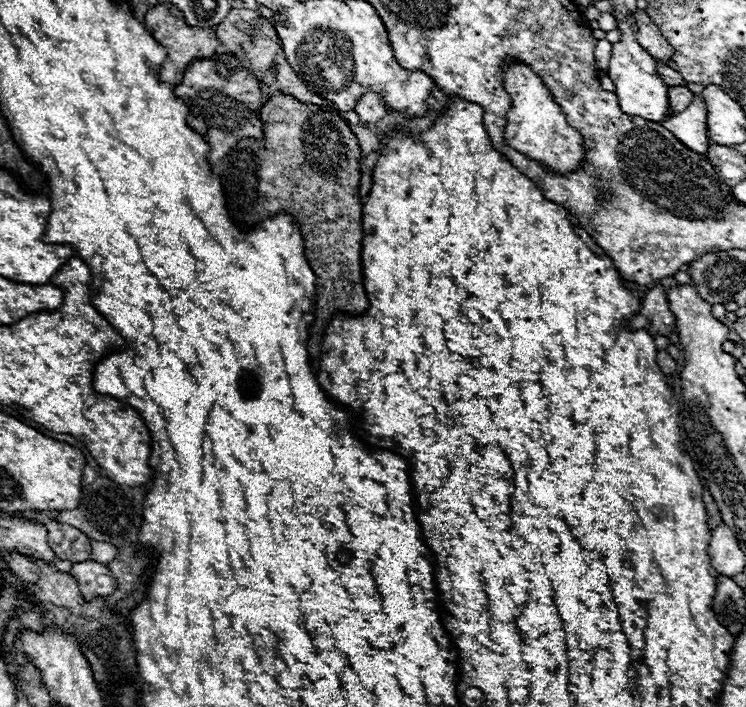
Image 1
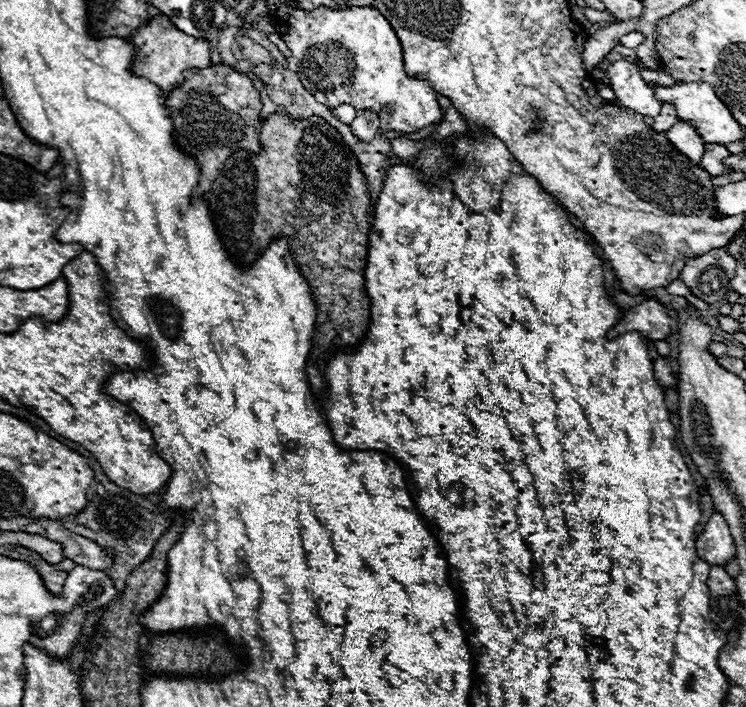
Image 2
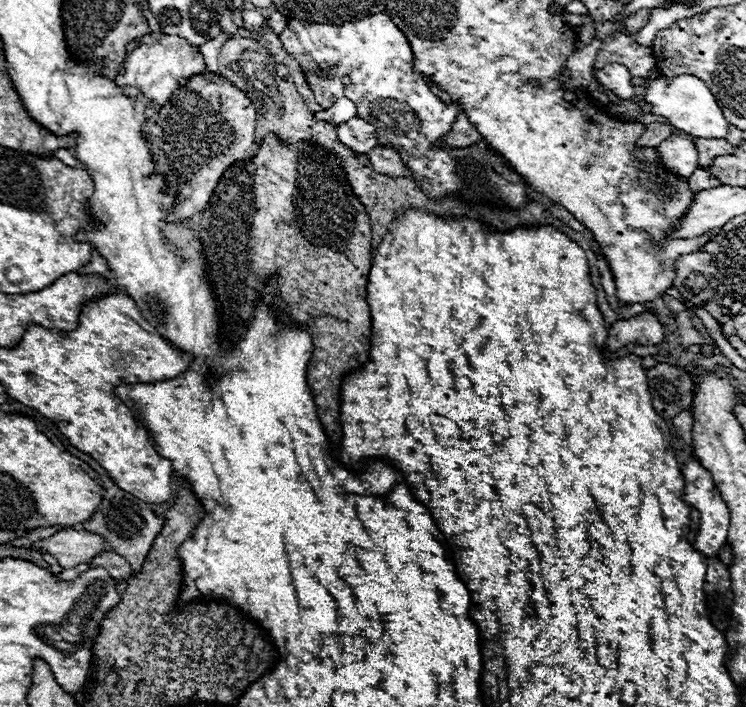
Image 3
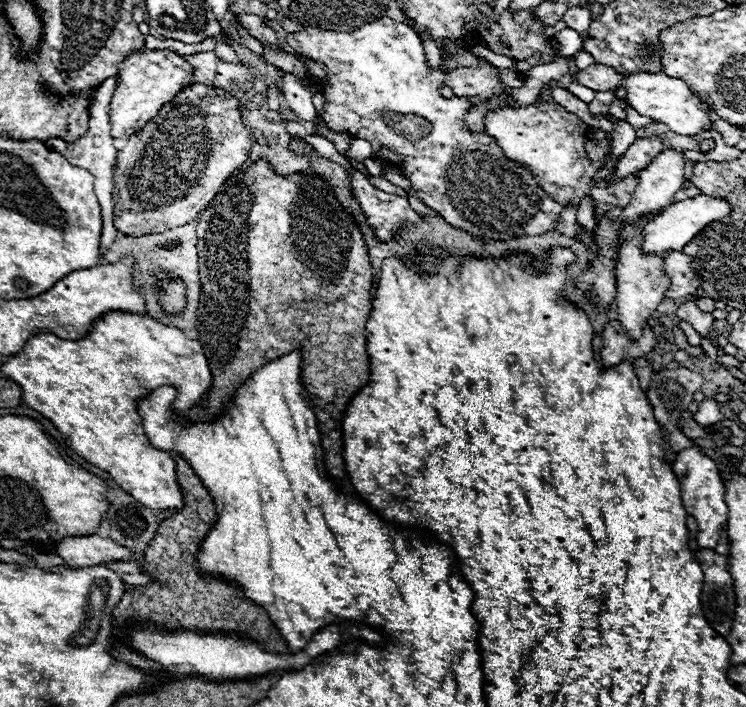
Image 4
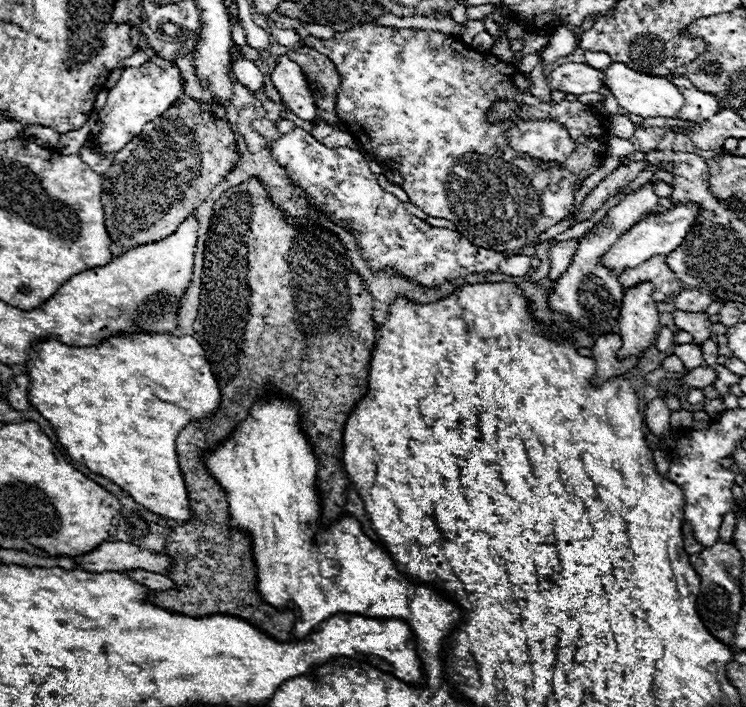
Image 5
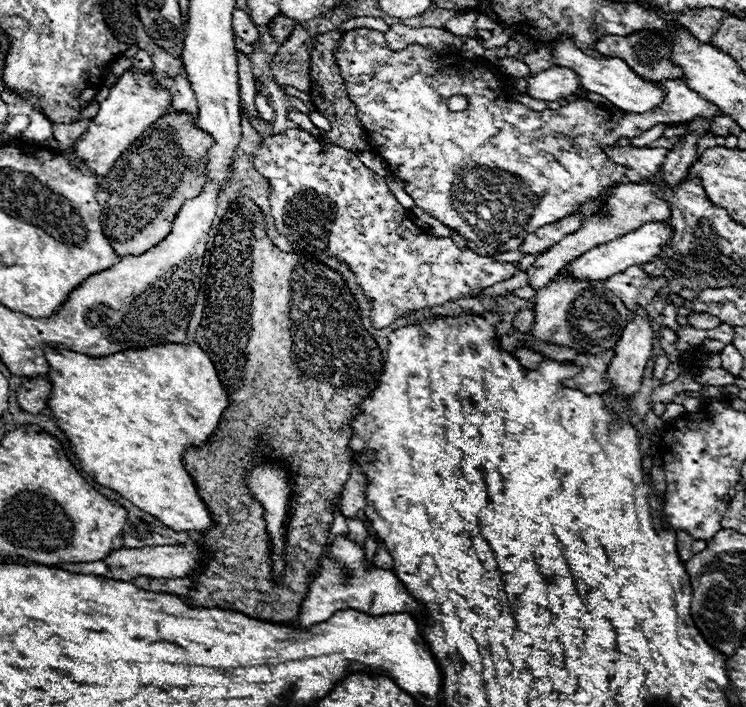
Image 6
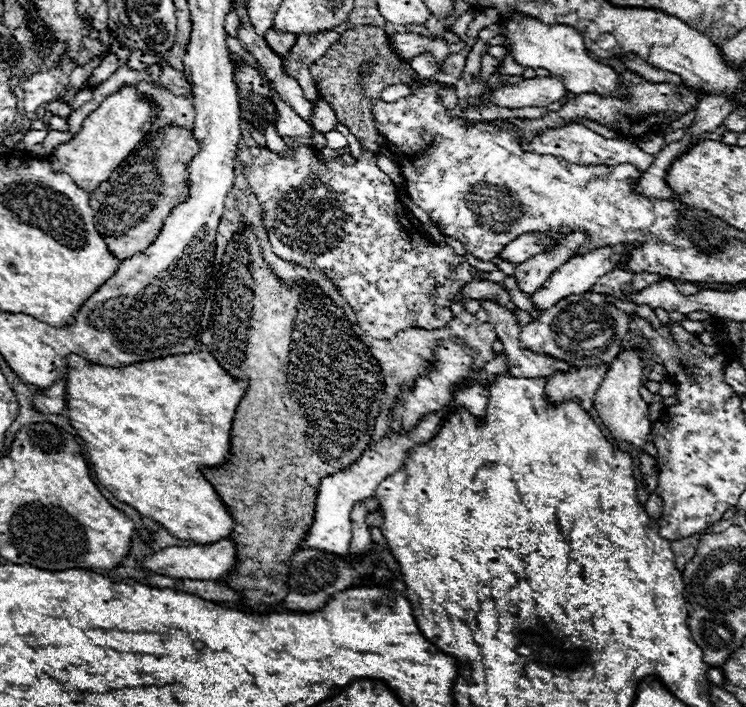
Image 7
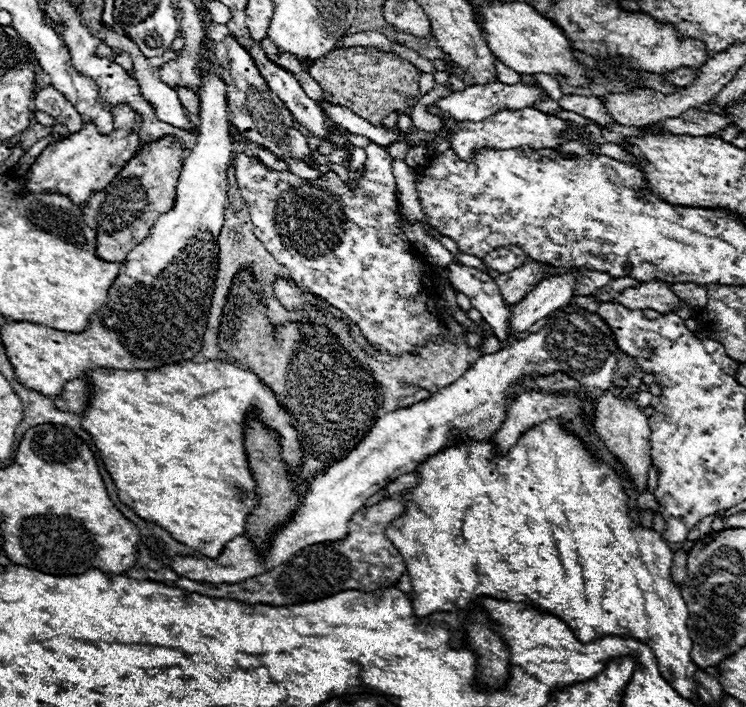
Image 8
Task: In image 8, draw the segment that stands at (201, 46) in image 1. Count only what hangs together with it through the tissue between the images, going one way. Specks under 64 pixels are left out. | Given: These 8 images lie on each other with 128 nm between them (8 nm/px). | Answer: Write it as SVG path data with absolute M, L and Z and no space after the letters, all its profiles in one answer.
M118 104L108 108L114 118L114 132L112 134L100 134L98 128L88 122L82 126L82 130L70 134L68 138L62 138L60 142L52 142L40 158L30 166L28 170L28 186L26 190L56 190L68 194L76 204L84 204L94 192L104 190L124 168L124 164L138 152L142 146L140 142L140 126L142 116L134 112L128 104Z

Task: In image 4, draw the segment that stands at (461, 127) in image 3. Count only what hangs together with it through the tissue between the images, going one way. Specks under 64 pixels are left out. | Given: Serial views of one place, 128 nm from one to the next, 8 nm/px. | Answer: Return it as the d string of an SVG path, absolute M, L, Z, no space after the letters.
M494 96L490 102L468 110L468 114L464 116L466 128L470 128L470 132L482 132L482 128L484 128L484 114L486 114L490 108L496 108L498 104L502 104L502 98L496 98L496 96Z

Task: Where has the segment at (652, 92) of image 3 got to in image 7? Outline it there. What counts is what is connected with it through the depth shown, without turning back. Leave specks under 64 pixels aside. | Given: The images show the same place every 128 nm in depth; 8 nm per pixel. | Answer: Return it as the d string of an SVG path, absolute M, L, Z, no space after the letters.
M518 16L514 20L502 22L500 26L502 26L502 32L510 38L506 48L512 50L514 60L520 66L544 68L556 76L562 76L566 88L574 94L592 92L592 94L600 94L600 96L608 96L608 98L626 100L626 88L620 84L618 72L614 72L614 68L590 58L580 32L576 32L574 28L562 26L562 24L558 24L558 26L540 24L540 20L530 18L530 16Z

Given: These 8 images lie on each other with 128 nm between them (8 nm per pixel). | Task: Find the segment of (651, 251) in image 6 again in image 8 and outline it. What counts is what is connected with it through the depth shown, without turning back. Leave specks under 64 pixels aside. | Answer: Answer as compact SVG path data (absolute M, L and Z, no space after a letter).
M558 274L542 280L516 306L512 306L510 310L512 340L516 338L516 332L528 330L536 320L552 314L556 308L566 306L574 298L574 288L576 288L574 274Z

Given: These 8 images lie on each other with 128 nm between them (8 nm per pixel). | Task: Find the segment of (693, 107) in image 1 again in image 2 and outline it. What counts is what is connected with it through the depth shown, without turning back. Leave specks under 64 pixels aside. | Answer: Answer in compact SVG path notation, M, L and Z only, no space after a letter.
M678 120L668 132L666 132L668 140L672 140L672 144L684 152L690 160L700 162L702 154L704 154L704 140L698 136L696 128L690 122L682 122Z

